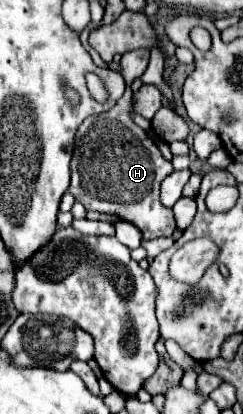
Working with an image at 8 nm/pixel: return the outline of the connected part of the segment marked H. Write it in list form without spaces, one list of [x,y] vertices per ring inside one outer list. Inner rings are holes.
[[[132,50],[122,54],[122,76],[126,80],[126,92],[114,108],[98,116],[86,118],[76,132],[76,148],[70,162],[72,184],[68,192],[90,212],[118,214],[122,220],[136,224],[144,238],[172,236],[176,230],[174,212],[160,202],[160,182],[174,172],[172,164],[162,158],[158,146],[148,134],[132,120],[132,82],[144,74],[148,66],[150,50]]]

